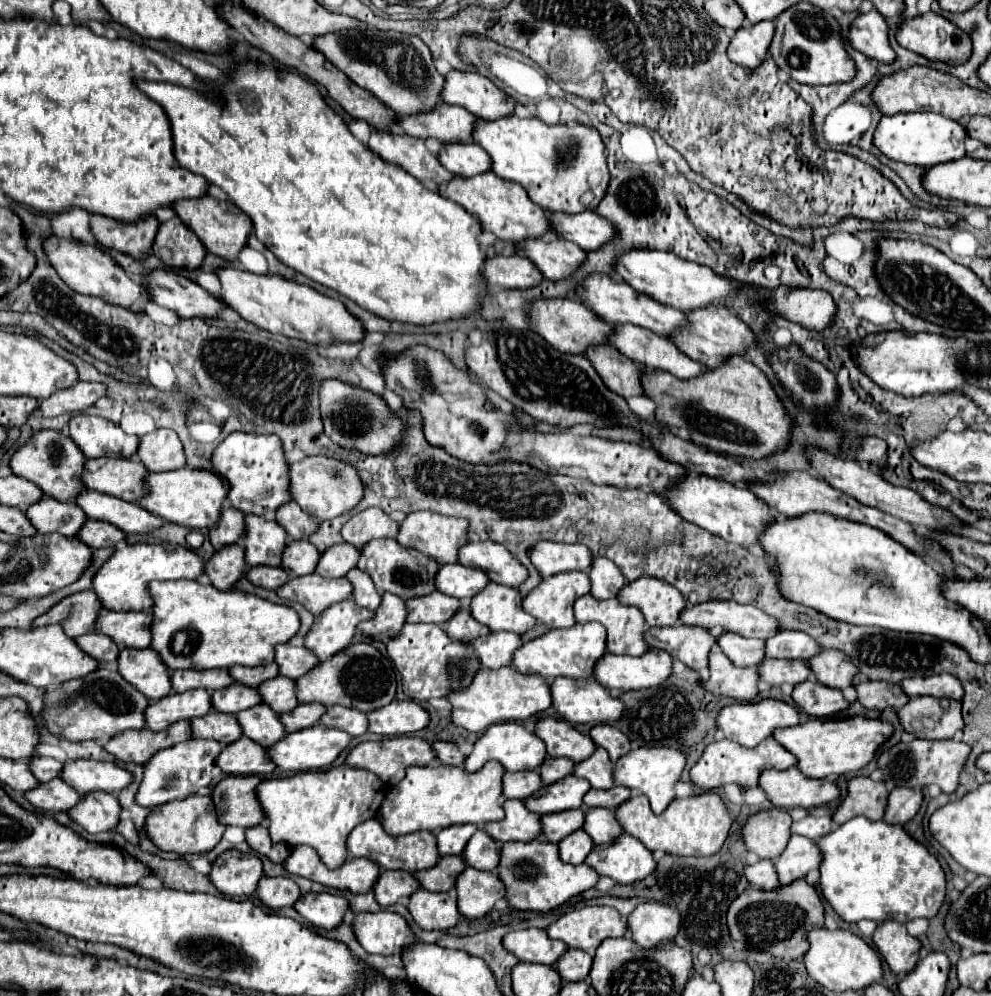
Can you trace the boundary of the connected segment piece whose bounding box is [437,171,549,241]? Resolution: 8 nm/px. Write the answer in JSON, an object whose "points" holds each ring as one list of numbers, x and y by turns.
{"points":[[485,171,475,177,455,175,449,183,441,183,437,189,439,195,445,195,445,199,451,199,461,207,465,207,473,217,479,219,483,231,491,231,501,241,535,239,549,231,549,221,545,217,545,211,529,199,527,191,521,189,517,183,493,175,493,171]]}

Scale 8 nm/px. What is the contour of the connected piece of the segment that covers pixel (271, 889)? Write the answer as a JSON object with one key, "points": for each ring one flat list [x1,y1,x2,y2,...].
{"points":[[263,877,257,887,257,893,269,909,293,907,301,897,301,889,289,877]]}

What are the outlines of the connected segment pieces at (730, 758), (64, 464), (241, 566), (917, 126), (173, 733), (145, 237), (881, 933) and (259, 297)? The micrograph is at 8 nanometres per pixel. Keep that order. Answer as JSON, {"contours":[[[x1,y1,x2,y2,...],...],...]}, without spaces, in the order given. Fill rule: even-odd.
{"contours":[[[729,739,715,741,707,745,703,757,697,761,697,765,691,769,691,779,695,785,699,785,705,791,719,789,727,783,735,783,739,787,759,787,759,775,765,769,791,769,797,765,797,757,791,755,785,747,781,747,775,739,767,739,757,749,747,749,743,745,737,745]],[[39,431,11,457,11,469,15,475,25,477,41,487,47,497,69,503,85,489,85,483,81,481,85,461,85,455,79,451,71,437,59,431]],[[227,545,219,549,211,561,207,561,207,577,211,579,211,585,227,591,235,589,237,581,247,575,247,563,245,563,245,547,243,545]],[[937,113,883,115,875,131,875,145,881,149,881,153,885,153,889,159,919,167,933,167,965,157,965,139,967,131,959,121]],[[181,721,169,727,169,731,159,731,159,733,153,733,149,729,125,731,125,735,117,735,117,739,111,739,105,745,105,751,115,755,123,763,145,765,157,751,189,739,191,739,191,725,189,721]],[[89,215,89,227,101,247,119,249,141,259,153,245,159,221,155,215,147,215,137,223,121,223,103,215]],[[881,923,873,935,873,943,897,975,907,975,919,961,921,943,909,935,903,923]],[[229,267,215,269,215,275,221,283,221,291,217,295,219,301,239,313,241,319,269,333,303,339,313,345,327,345,333,341,355,343,363,339,363,325,347,311,347,307,337,299,321,295,309,285,299,285,283,279,281,275,257,275]]]}

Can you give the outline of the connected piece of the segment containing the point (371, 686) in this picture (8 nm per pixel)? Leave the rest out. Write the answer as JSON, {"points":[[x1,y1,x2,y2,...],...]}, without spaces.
{"points":[[359,643,341,651,329,661,323,661,317,671,297,679,297,699,299,703,321,703,321,705,343,705,365,713,389,705,397,693,397,677,389,657,381,655,373,645]]}

